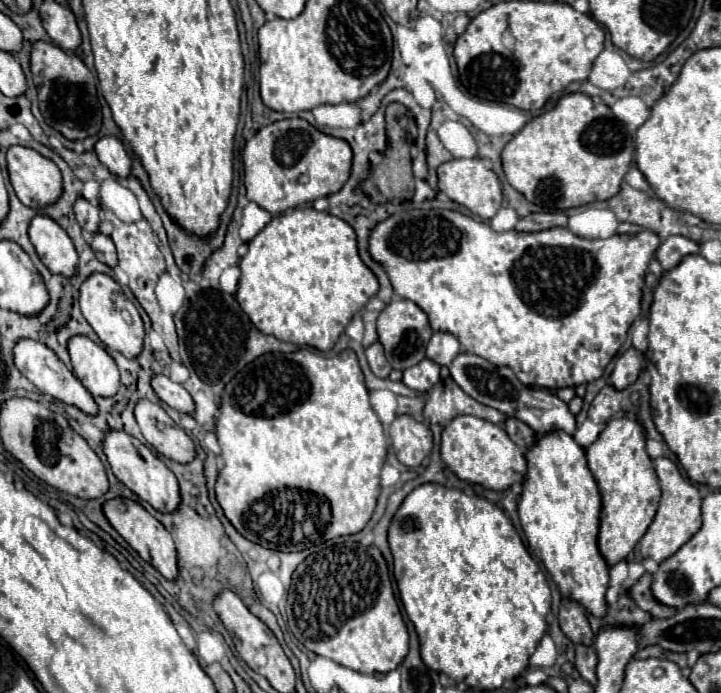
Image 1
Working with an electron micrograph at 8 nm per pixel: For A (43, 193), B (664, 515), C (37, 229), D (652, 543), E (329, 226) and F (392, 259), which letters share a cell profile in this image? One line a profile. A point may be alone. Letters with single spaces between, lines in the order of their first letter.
A
B D
C
E
F

